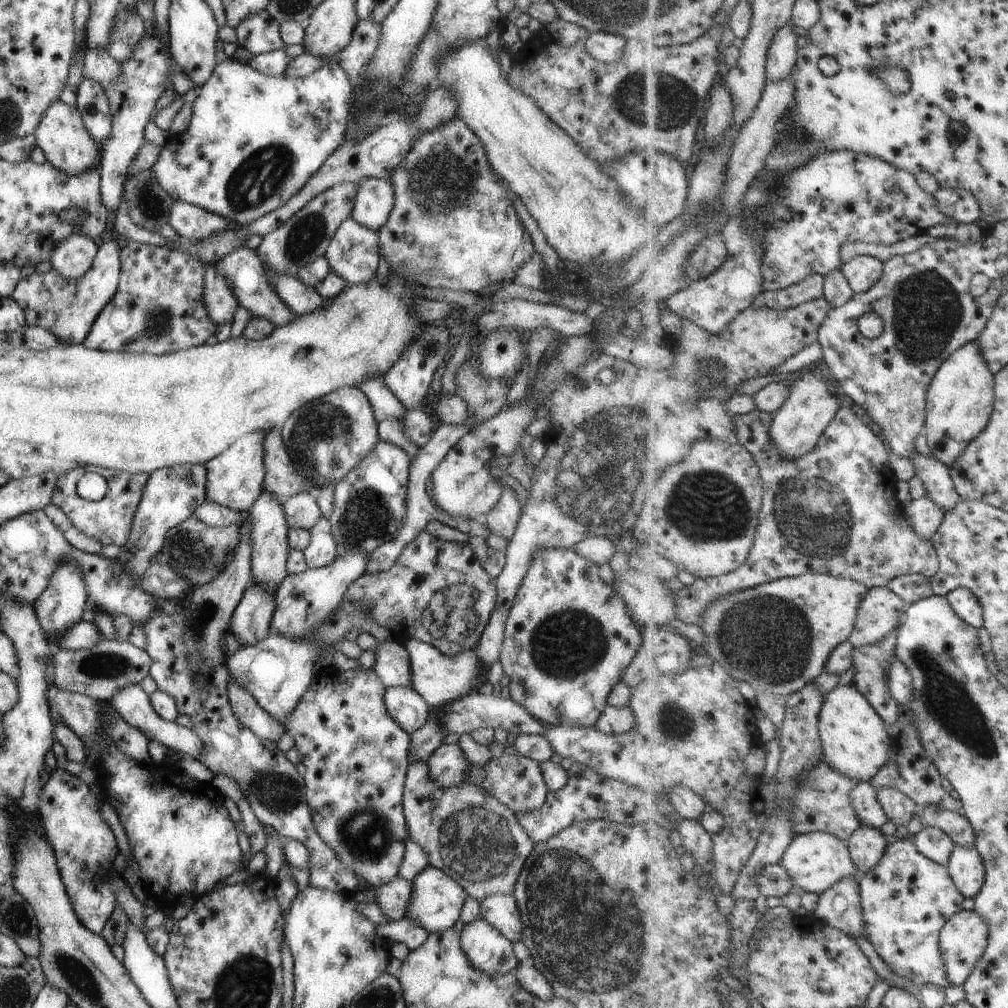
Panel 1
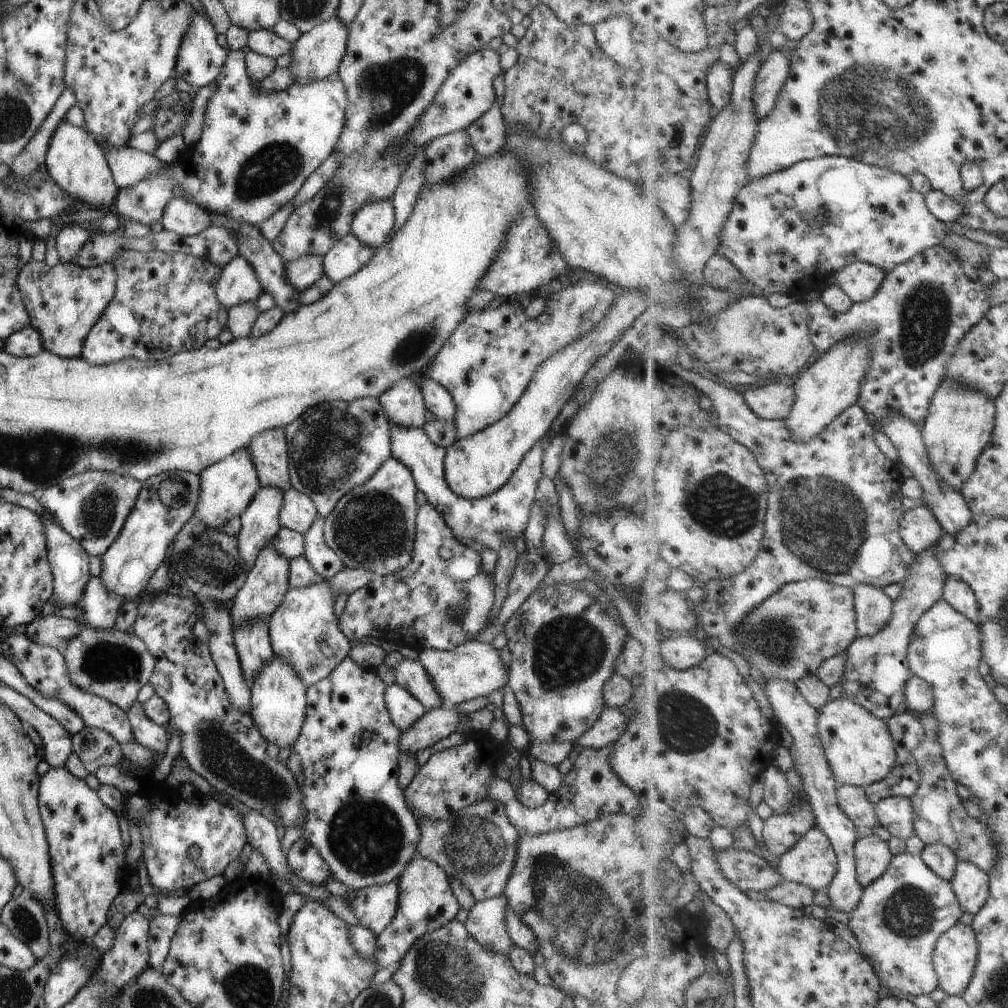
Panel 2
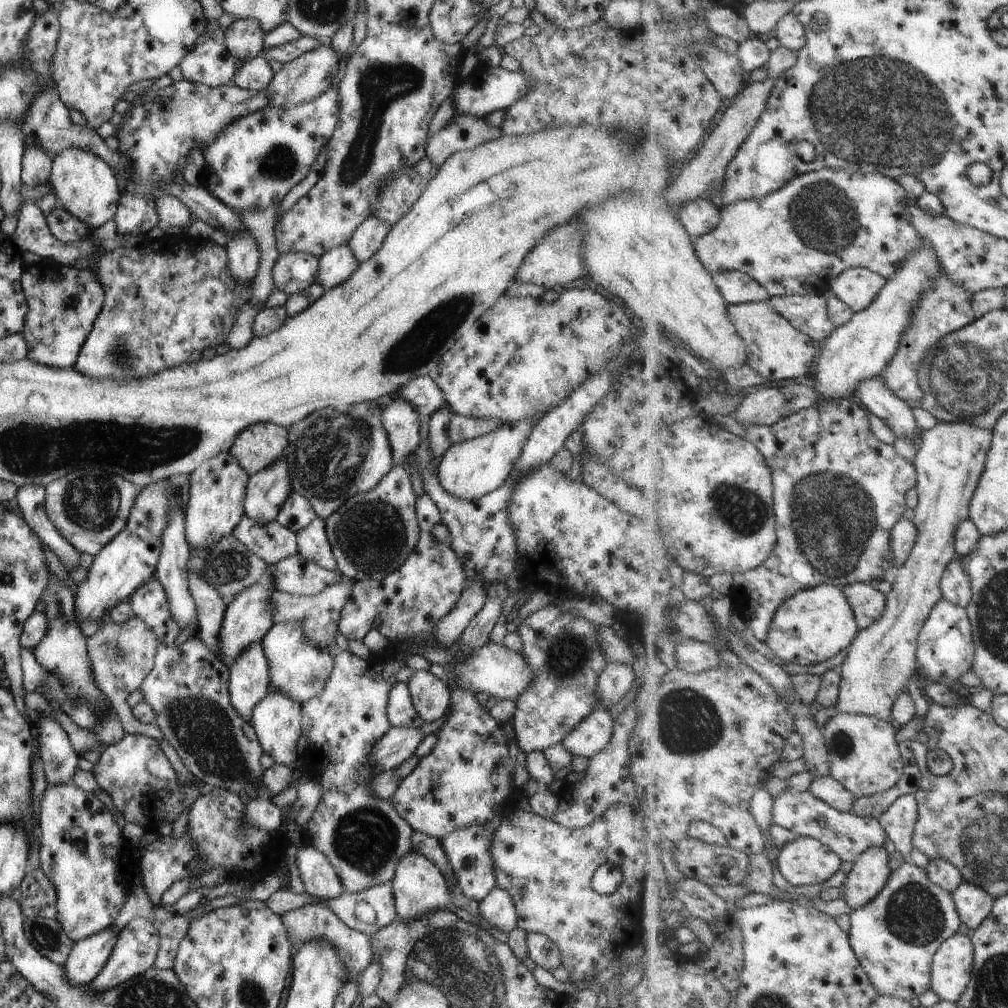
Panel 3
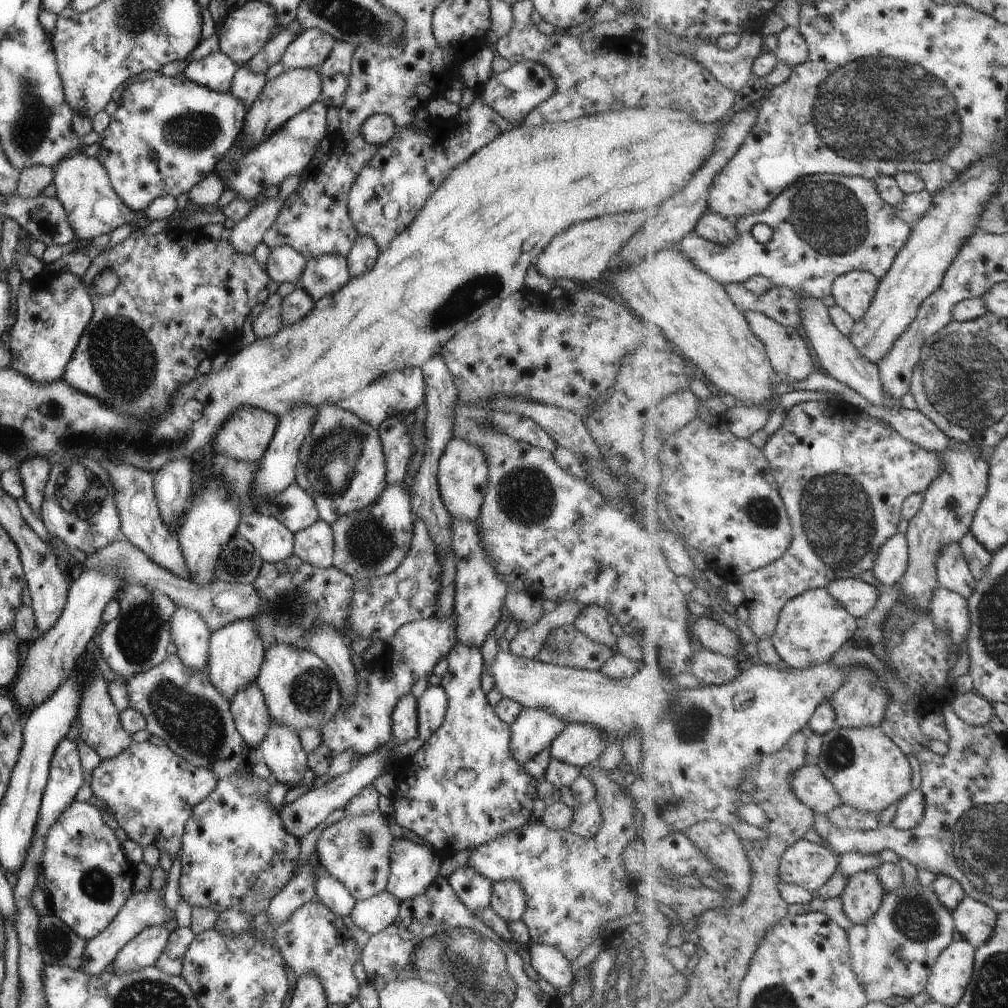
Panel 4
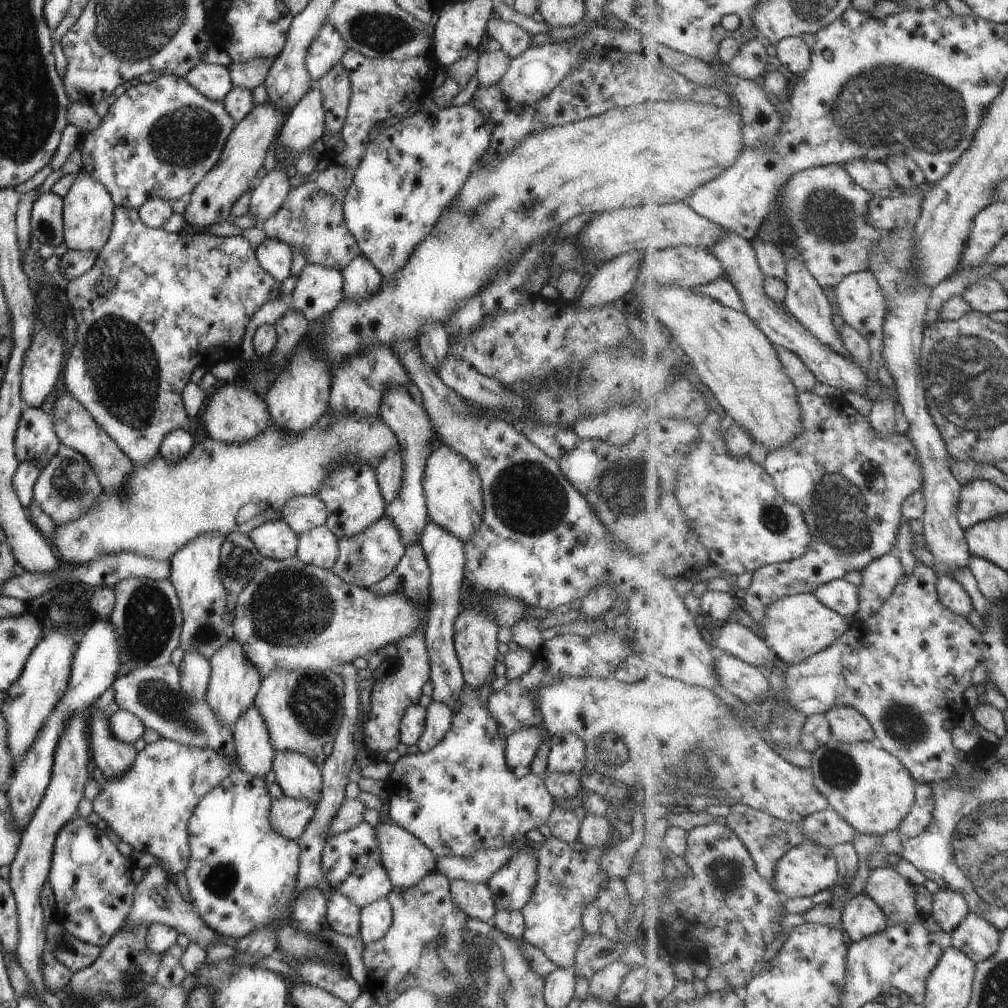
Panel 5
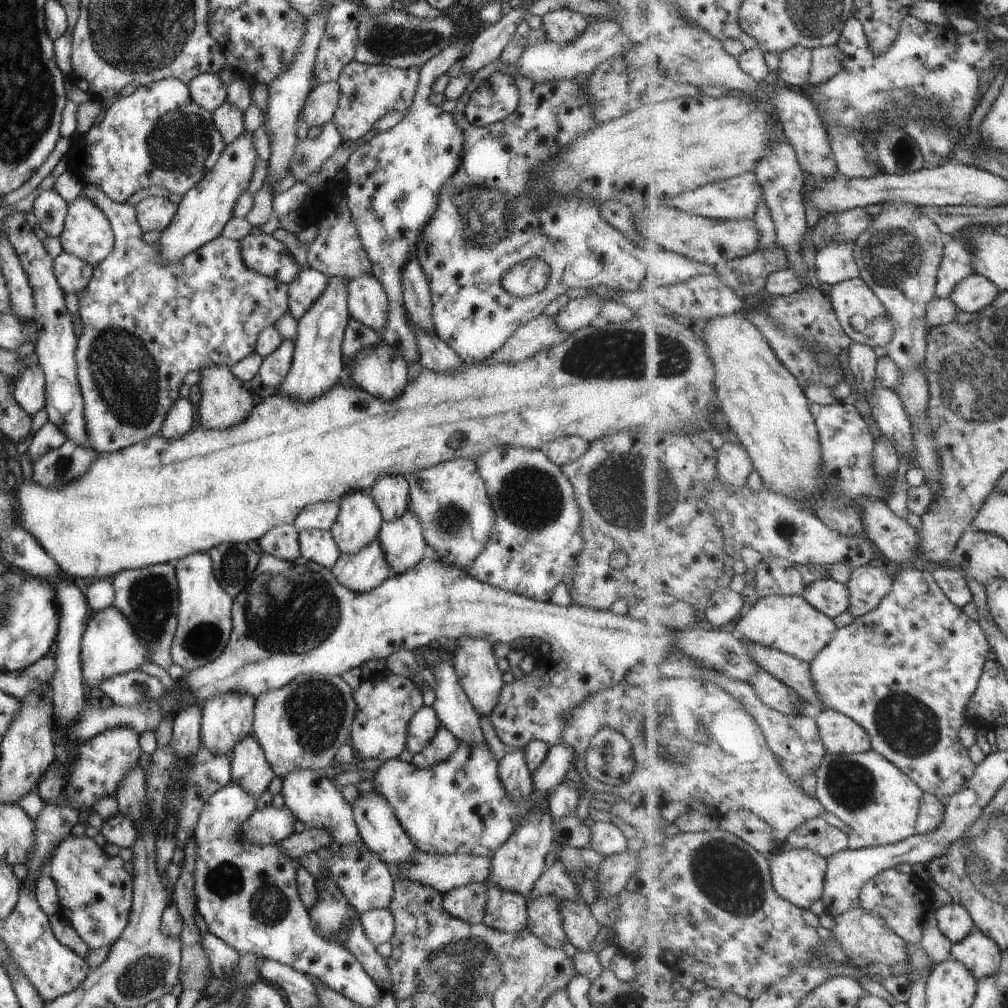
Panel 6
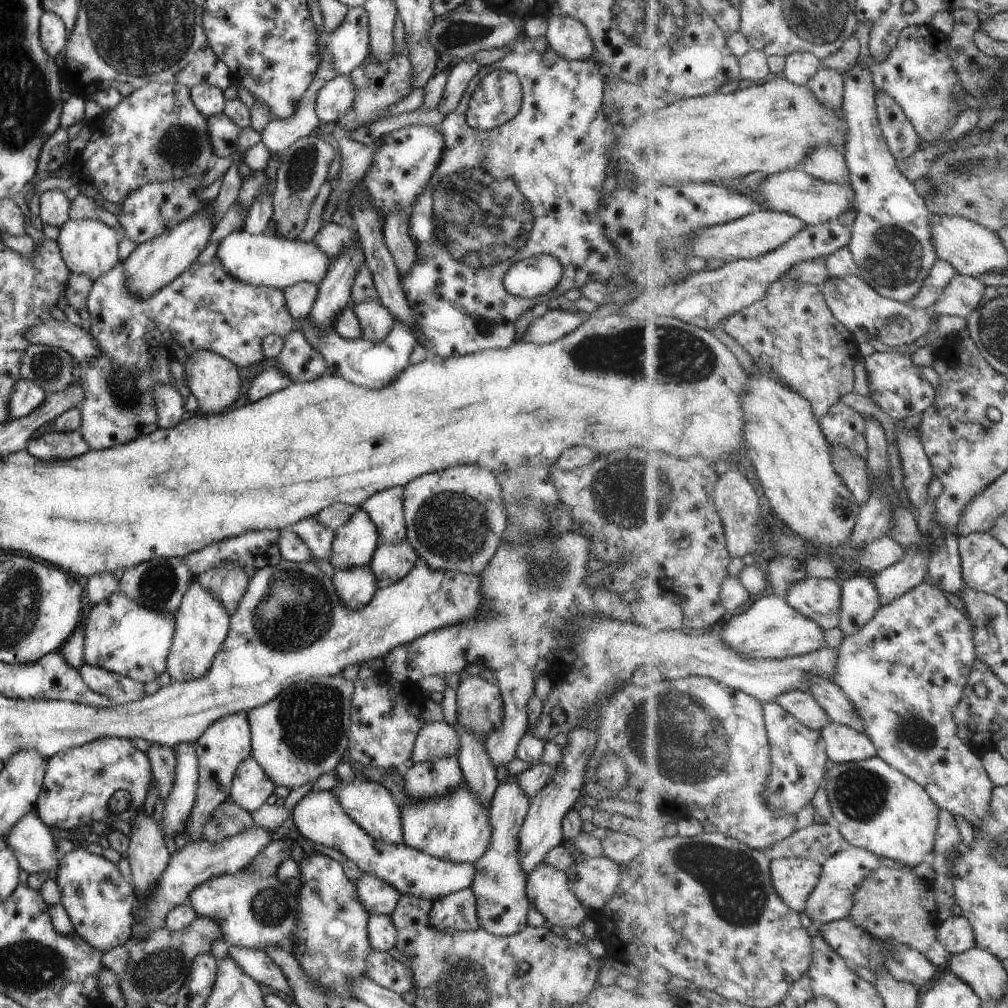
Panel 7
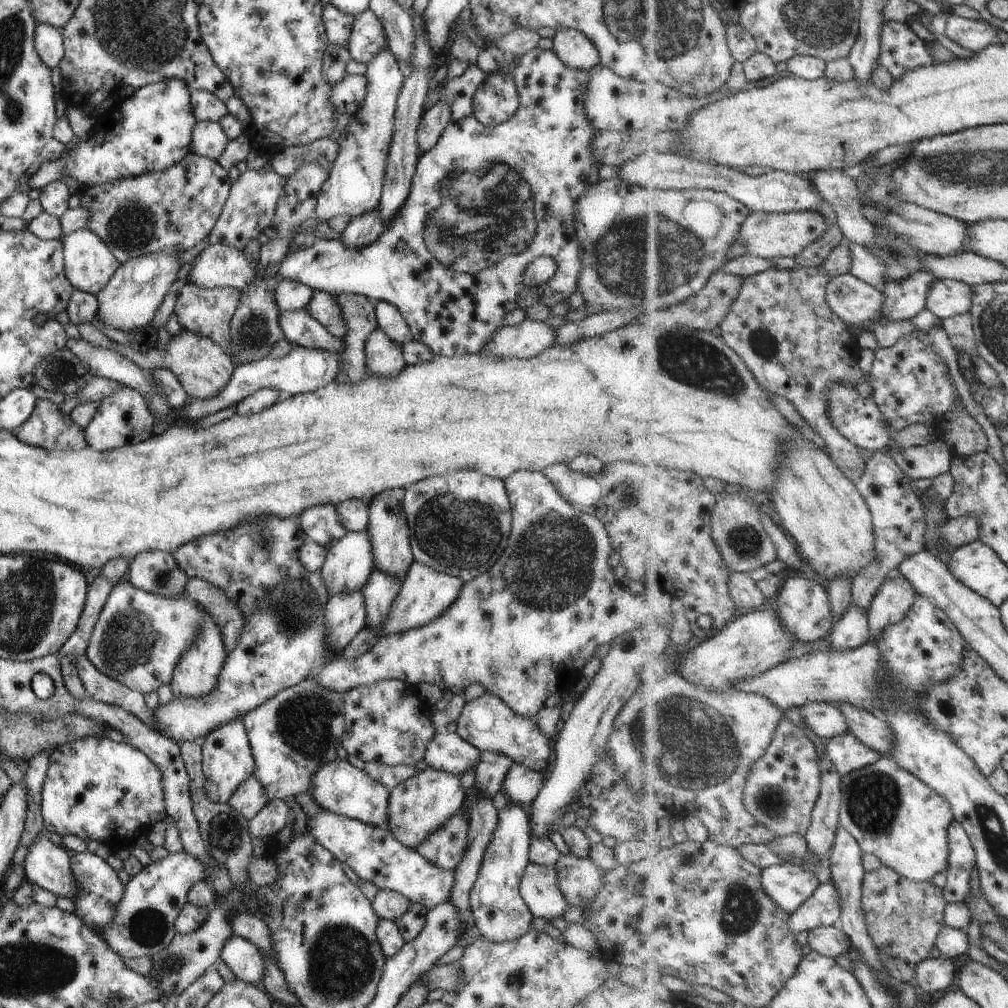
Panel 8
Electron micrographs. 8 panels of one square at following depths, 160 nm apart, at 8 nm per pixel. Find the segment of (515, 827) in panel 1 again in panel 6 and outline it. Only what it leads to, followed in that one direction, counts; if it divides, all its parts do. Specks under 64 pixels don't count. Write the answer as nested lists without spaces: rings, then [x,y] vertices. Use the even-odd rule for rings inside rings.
[[[470,883],[449,890],[443,896],[443,909],[449,916],[459,918],[468,924],[482,923],[485,914],[485,898],[487,898],[484,883]]]

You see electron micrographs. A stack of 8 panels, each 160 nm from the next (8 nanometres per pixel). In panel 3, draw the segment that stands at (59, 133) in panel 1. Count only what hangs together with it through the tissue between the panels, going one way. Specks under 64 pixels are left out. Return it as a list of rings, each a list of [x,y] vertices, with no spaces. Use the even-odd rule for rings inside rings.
[[[81,148],[61,150],[51,160],[48,181],[54,196],[57,197],[55,207],[64,209],[69,214],[73,214],[73,217],[79,218],[89,231],[113,219],[117,200],[121,196],[118,180],[109,166],[95,154]]]

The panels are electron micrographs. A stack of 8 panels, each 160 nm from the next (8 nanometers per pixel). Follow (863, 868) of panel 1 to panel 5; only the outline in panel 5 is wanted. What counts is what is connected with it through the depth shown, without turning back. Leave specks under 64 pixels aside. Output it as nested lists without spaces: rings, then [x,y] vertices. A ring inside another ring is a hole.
[[[861,893],[849,899],[842,912],[842,928],[849,942],[881,934],[889,924],[881,906],[869,895]]]

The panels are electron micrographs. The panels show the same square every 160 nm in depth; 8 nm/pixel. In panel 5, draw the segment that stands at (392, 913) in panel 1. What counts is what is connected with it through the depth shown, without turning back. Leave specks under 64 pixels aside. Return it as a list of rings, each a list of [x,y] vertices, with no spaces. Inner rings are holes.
[[[386,898],[369,902],[359,914],[359,935],[364,944],[374,942],[385,935],[392,923],[392,908]]]

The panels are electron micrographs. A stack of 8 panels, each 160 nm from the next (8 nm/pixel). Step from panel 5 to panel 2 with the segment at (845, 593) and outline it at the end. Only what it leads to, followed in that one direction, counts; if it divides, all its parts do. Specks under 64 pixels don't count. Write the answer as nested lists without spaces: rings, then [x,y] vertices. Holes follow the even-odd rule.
[[[869,584],[855,586],[859,638],[871,638],[891,622],[895,601],[883,589]]]

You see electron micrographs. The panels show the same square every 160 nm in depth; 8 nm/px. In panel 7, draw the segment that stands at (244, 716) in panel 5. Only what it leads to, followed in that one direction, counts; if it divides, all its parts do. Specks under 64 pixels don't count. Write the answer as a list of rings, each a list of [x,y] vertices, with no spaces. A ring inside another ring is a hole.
[[[249,755],[235,770],[229,799],[250,813],[266,802],[274,787],[261,766]]]

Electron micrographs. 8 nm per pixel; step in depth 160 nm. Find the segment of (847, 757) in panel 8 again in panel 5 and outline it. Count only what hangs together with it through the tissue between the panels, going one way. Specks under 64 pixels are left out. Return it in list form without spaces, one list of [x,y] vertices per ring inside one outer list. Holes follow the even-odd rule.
[[[849,706],[836,707],[824,715],[832,727],[832,734],[836,740],[843,743],[876,741],[872,723]]]

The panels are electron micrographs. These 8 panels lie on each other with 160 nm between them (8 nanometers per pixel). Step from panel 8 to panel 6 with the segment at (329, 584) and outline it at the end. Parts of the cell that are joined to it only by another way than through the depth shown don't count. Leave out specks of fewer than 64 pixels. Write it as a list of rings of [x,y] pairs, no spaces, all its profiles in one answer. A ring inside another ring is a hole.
[[[349,490],[337,500],[337,504],[339,511],[329,533],[340,553],[357,554],[367,542],[378,536],[383,522],[379,506],[365,490]]]

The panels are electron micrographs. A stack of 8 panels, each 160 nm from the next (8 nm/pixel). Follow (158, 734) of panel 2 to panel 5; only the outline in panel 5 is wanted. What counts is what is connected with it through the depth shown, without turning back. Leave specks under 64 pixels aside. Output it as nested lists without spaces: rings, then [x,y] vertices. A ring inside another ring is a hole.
[[[160,737],[153,744],[146,744],[142,750],[137,751],[133,764],[129,764],[127,770],[117,778],[109,780],[105,777],[103,787],[91,801],[92,812],[97,815],[102,827],[115,832],[120,841],[134,849],[134,853],[151,854],[161,862],[163,870],[173,877],[185,869],[189,857],[186,827],[193,808],[233,769],[225,756],[215,754],[209,748],[181,745]]]

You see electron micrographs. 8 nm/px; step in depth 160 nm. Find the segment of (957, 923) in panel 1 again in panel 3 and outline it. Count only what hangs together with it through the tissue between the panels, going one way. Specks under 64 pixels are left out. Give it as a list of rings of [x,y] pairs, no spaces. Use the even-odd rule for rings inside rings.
[[[955,934],[952,938],[937,950],[936,958],[932,966],[932,992],[941,996],[941,1001],[959,1003],[965,990],[968,990],[974,974],[974,962],[976,952],[971,936]]]

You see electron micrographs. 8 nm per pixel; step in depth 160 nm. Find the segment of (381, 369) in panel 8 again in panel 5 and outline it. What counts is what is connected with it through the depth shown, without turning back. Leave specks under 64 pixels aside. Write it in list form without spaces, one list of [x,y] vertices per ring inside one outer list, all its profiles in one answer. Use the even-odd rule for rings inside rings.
[[[361,253],[340,272],[343,278],[343,296],[351,300],[373,296],[382,280],[381,274]]]

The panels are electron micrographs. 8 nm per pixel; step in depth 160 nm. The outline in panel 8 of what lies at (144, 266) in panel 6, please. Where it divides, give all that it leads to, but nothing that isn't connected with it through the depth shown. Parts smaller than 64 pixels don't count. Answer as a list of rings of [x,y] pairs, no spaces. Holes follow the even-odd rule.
[[[185,282],[173,309],[173,313],[177,316],[181,329],[190,330],[202,337],[210,338],[215,344],[218,344],[235,362],[235,366],[239,365],[236,359],[230,354],[230,330],[229,319],[232,317],[233,311],[237,308],[240,292],[231,287],[213,287],[210,289],[202,289],[195,286],[194,283]],[[120,386],[119,390],[99,401],[97,410],[94,410],[94,415],[83,429],[84,439],[87,446],[97,452],[113,450],[134,445],[149,438],[151,424],[153,424],[153,418],[141,394],[135,389]]]

